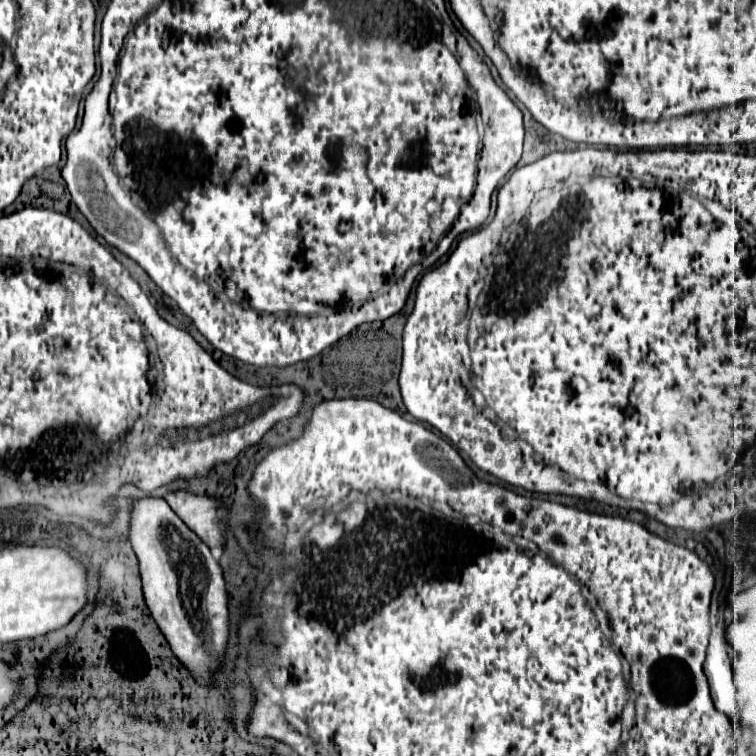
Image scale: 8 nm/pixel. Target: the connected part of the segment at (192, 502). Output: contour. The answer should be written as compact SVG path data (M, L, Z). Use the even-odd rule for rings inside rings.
M172 492L164 500L182 518L182 522L200 536L210 548L222 548L224 540L218 528L216 502L210 496L196 496L192 492Z

